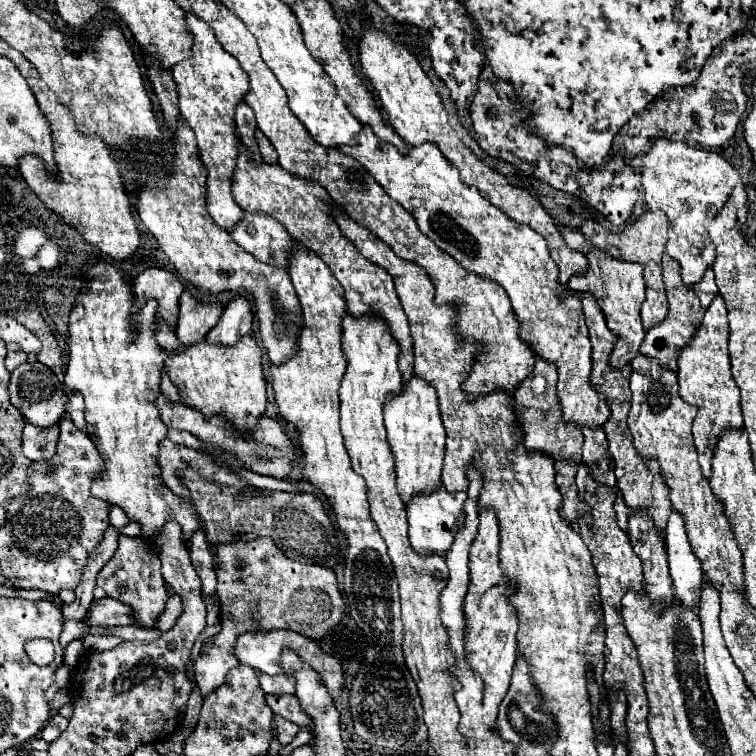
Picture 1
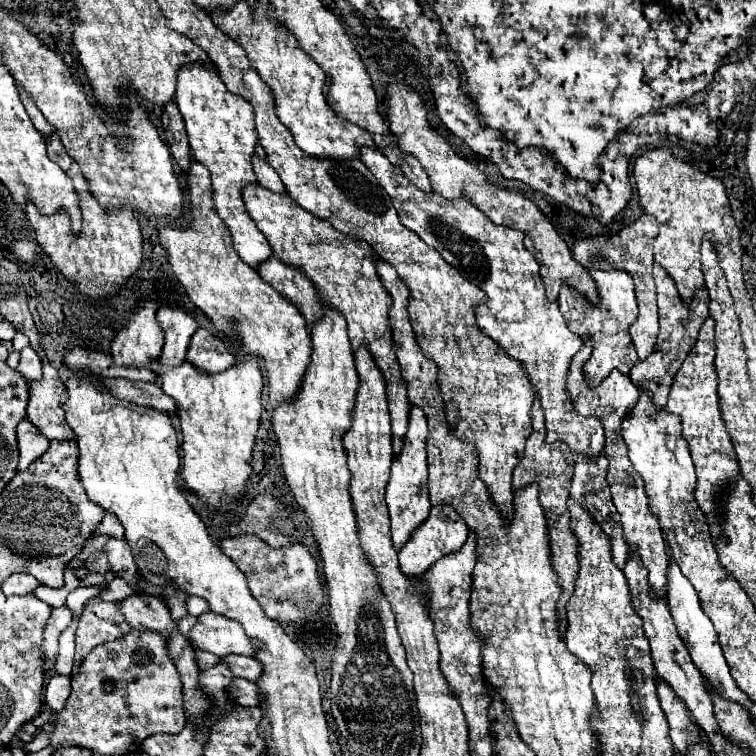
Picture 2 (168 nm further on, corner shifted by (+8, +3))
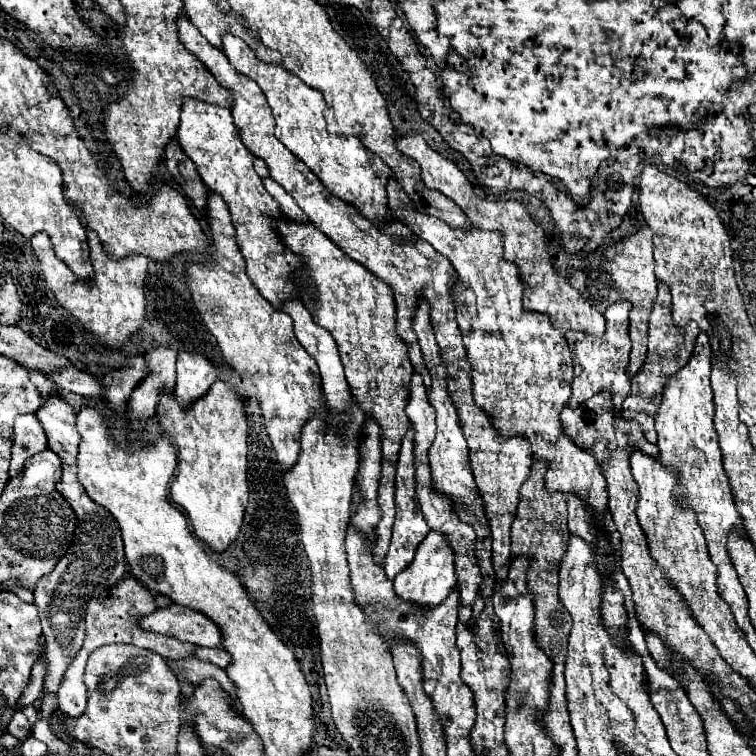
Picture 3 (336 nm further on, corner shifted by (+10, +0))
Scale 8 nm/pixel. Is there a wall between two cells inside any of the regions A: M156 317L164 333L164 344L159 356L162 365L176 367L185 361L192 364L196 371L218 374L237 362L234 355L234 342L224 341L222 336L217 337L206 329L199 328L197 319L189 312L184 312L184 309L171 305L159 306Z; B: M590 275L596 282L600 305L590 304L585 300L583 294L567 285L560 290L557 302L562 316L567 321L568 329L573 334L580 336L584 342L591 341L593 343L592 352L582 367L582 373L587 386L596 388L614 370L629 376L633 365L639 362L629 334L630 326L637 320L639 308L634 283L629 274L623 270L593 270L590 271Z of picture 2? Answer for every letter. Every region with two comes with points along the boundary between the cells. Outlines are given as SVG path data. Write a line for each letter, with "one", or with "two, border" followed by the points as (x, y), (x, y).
A: two, border (200, 328), (189, 339), (184, 356), (185, 360)
B: one

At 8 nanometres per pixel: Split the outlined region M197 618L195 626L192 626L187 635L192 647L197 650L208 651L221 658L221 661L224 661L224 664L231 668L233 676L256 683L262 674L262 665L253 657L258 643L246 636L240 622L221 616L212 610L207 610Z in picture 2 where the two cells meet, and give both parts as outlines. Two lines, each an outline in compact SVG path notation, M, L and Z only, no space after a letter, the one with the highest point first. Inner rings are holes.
M207 610L197 617L195 626L188 632L192 647L222 657L242 655L253 657L258 643L246 636L240 622Z
M229 655L222 657L221 661L231 668L232 675L256 683L262 674L262 665L251 656Z

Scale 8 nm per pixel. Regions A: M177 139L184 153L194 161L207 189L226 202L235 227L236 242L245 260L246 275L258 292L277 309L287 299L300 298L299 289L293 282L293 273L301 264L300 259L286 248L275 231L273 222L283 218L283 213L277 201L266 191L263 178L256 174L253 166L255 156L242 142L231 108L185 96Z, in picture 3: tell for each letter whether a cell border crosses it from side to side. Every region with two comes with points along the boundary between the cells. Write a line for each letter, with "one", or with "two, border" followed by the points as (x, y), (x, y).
A: one

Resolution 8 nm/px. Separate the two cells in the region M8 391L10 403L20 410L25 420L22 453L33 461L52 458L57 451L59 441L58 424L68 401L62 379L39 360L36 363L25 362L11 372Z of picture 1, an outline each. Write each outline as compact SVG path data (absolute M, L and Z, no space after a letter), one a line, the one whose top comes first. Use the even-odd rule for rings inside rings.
M39 360L36 363L25 362L16 367L11 372L8 391L10 403L20 410L25 422L41 428L57 426L68 401L62 379L59 379L49 367Z
M25 422L22 453L33 461L52 458L57 451L59 432L60 428L58 425L41 428Z

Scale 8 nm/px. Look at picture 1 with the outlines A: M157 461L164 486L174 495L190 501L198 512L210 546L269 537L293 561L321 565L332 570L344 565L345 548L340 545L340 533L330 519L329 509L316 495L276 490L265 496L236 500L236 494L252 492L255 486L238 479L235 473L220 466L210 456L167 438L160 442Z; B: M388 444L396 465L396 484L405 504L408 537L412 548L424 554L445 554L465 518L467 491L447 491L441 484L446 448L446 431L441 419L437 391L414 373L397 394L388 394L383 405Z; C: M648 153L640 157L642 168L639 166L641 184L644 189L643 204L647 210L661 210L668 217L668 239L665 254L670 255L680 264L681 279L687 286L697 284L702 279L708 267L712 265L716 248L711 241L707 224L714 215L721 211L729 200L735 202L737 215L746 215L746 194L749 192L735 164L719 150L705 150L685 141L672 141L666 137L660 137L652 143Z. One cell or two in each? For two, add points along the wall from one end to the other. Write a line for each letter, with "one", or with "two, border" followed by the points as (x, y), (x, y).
A: one
B: two, border (440, 484), (429, 491), (414, 494), (405, 504)
C: one

